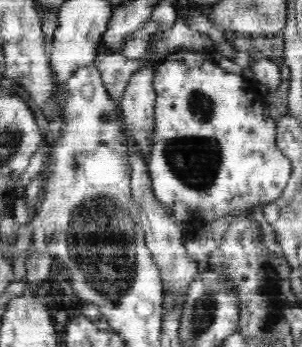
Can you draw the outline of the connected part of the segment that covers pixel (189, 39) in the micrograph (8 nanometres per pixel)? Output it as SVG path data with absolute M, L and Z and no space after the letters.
M178 16L172 28L168 29L157 41L153 42L149 53L168 53L184 49L203 53L215 50L214 42L208 34L192 30L182 16Z

